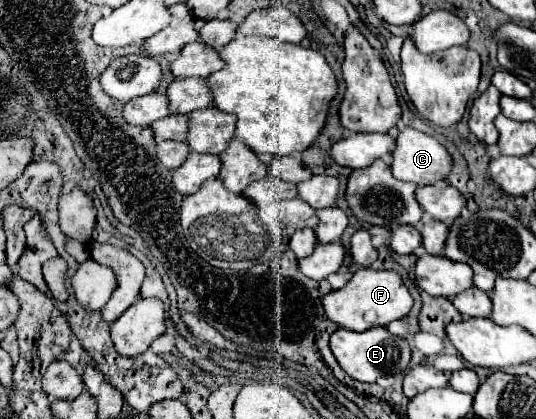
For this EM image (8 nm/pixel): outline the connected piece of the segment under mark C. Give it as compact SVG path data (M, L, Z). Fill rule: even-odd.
M405 127L399 133L397 147L393 151L393 163L391 163L395 179L413 181L417 185L437 185L439 181L447 179L447 175L451 173L451 167L453 167L453 159L449 151L435 137L411 127Z

